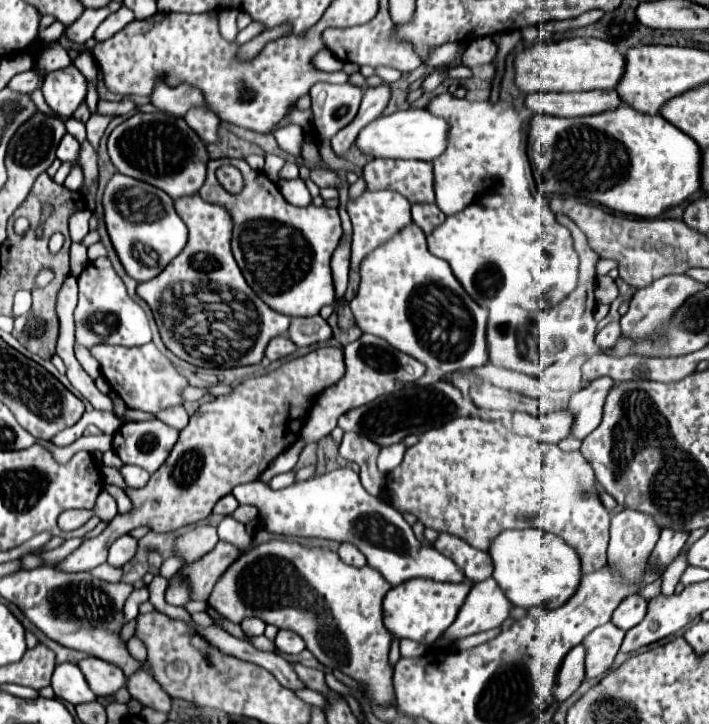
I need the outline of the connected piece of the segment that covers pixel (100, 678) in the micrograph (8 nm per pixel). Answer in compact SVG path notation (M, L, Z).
M88 657L88 659L82 659L78 667L98 697L114 695L120 687L126 685L126 677L122 669L116 667L114 663L106 663L104 659Z

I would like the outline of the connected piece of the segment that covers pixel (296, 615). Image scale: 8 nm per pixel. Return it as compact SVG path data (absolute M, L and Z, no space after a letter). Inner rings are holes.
M270 539L244 551L222 573L208 605L232 623L258 617L278 629L298 633L322 665L338 667L348 677L366 683L366 695L380 707L390 707L394 697L392 667L388 665L392 635L382 623L382 599L390 587L376 569L346 565L336 551ZM328 627L332 633L326 633Z

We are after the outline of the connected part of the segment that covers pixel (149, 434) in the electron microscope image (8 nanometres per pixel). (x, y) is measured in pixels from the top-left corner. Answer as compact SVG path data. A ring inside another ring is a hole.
M140 421L124 423L114 433L114 451L126 465L138 465L148 473L154 473L172 451L178 441L178 431L166 423Z

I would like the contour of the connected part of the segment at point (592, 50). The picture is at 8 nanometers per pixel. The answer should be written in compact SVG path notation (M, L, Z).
M572 37L560 41L537 41L516 55L514 65L516 85L520 91L592 91L616 89L626 69L626 57L610 41L594 37Z

